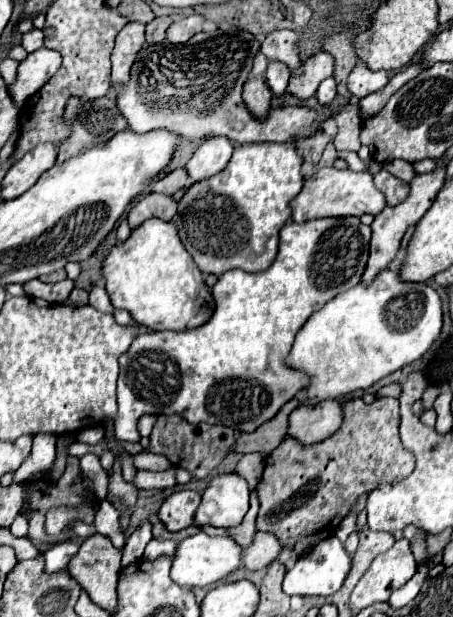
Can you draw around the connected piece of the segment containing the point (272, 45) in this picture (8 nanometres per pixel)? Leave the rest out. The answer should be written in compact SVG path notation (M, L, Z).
M274 31L274 33L266 35L260 51L268 59L278 59L278 61L286 63L290 73L294 73L296 67L302 65L296 43L298 43L298 35L294 31Z

